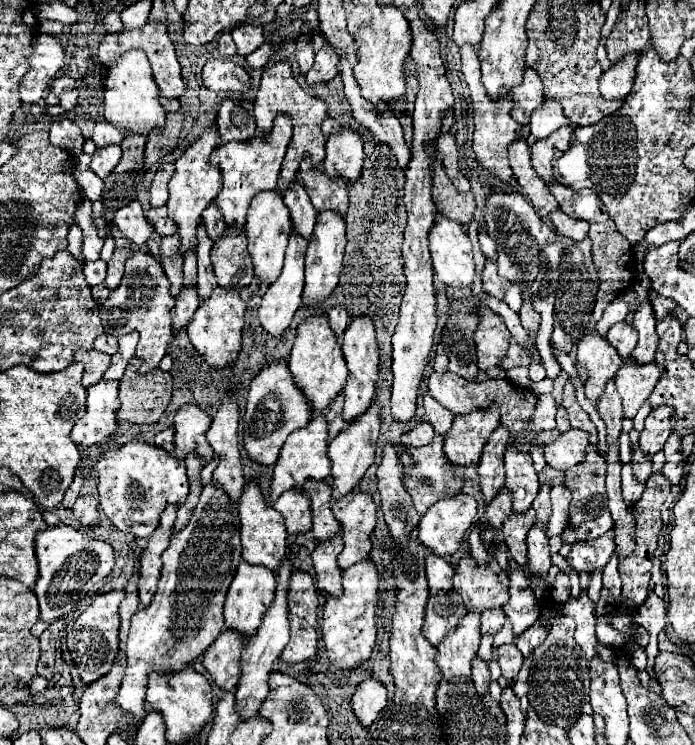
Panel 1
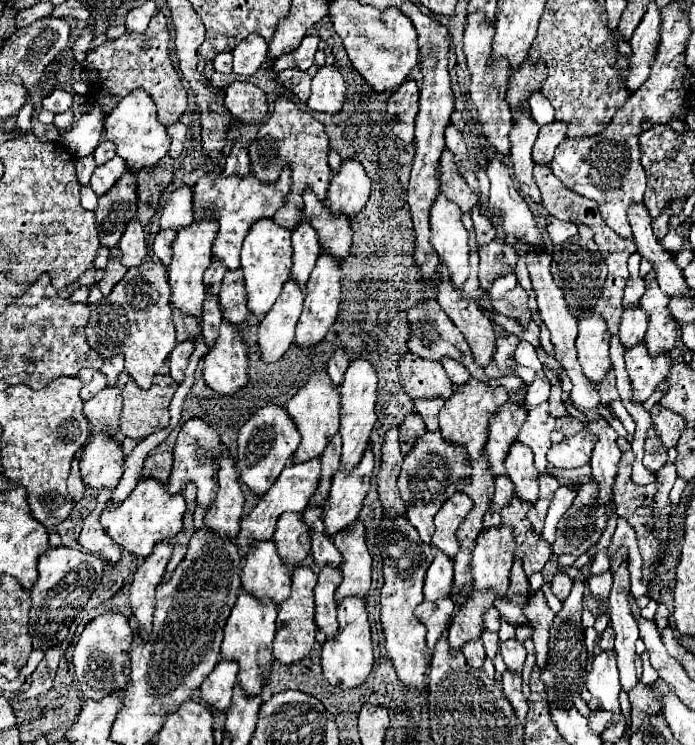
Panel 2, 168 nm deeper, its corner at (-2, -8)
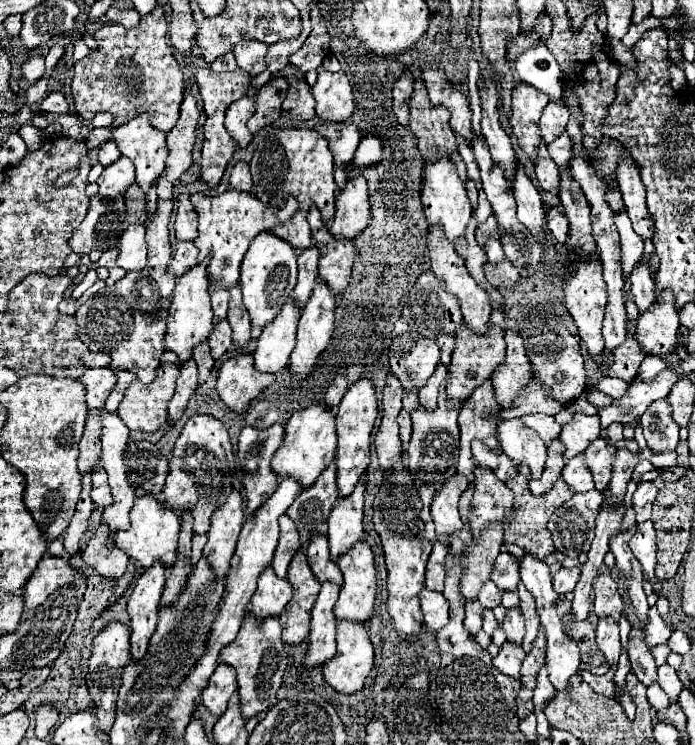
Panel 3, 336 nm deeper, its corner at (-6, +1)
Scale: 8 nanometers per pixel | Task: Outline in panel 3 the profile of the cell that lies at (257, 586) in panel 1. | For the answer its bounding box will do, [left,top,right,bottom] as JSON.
[222,614,286,720]

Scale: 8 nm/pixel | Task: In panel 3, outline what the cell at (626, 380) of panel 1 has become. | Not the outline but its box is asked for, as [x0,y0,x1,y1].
[636,290,678,356]

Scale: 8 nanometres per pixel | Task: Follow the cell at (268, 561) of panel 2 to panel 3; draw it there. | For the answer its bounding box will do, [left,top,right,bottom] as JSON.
[250,566,292,622]

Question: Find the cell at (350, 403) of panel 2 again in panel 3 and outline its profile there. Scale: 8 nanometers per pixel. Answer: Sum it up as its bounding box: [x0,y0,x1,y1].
[336,380,378,498]

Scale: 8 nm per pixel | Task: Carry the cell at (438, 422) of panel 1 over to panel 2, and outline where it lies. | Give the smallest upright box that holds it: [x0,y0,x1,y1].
[414,399,444,431]

